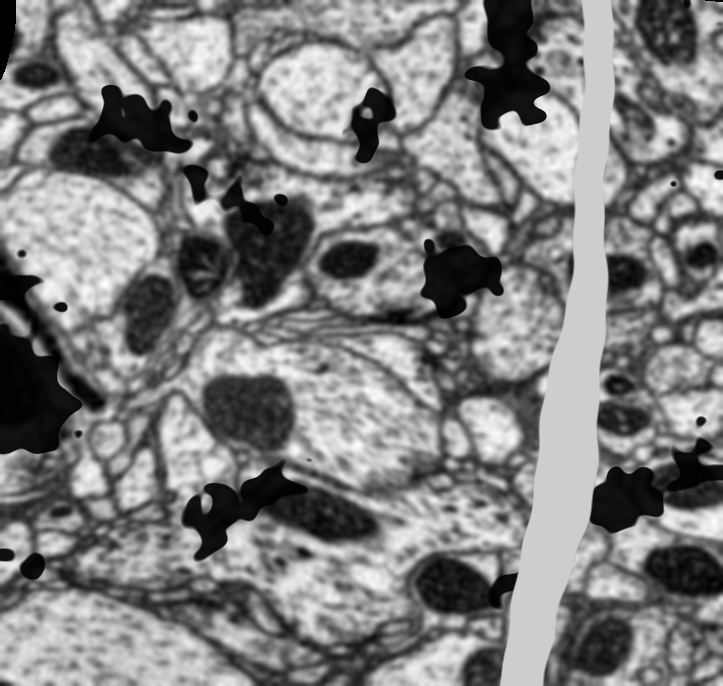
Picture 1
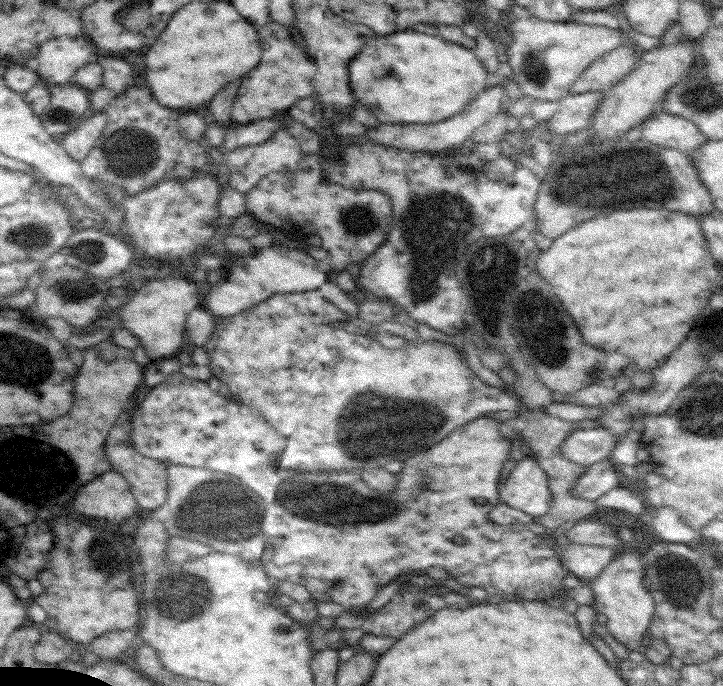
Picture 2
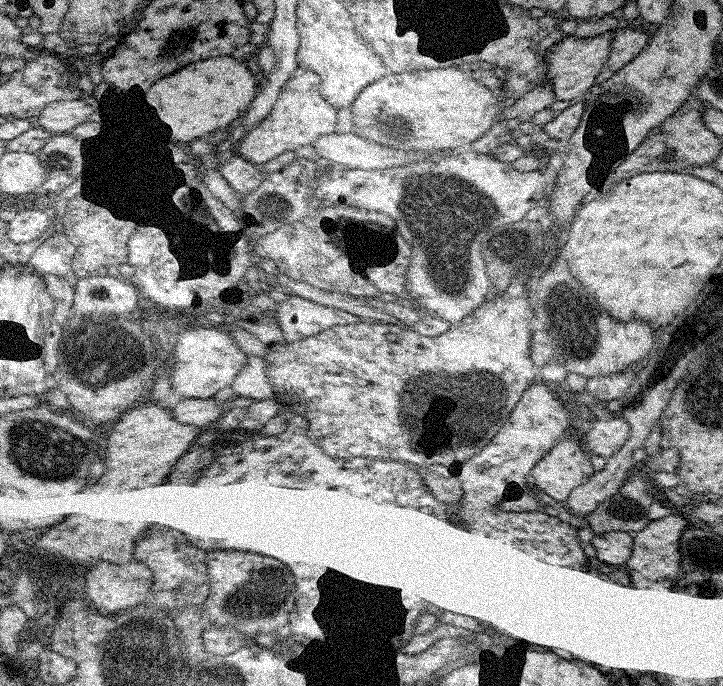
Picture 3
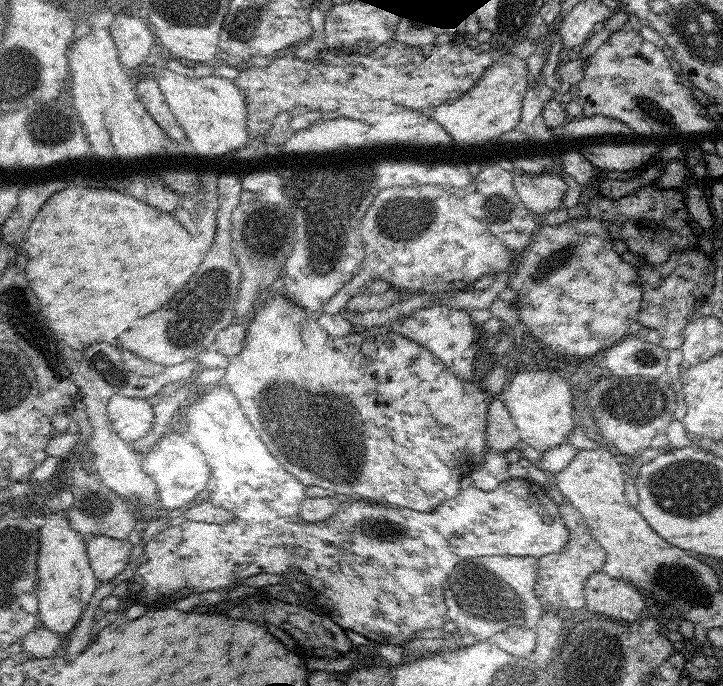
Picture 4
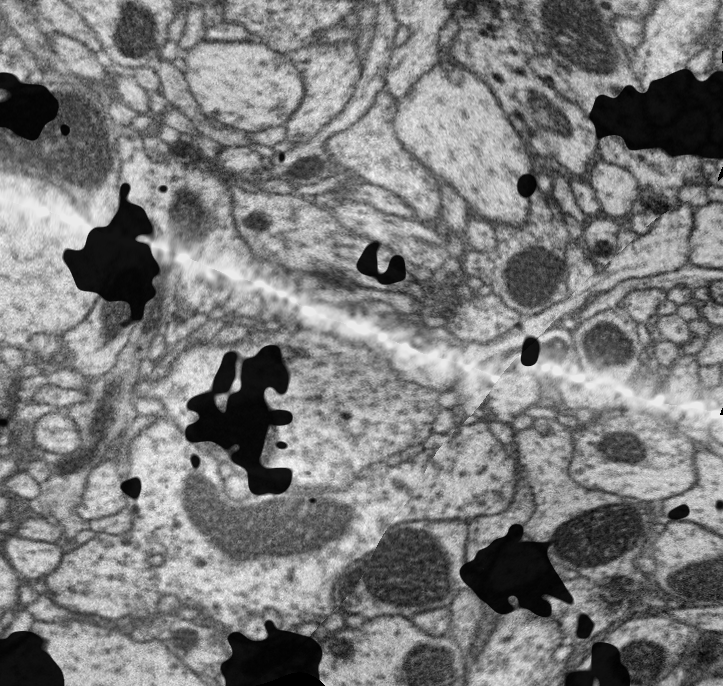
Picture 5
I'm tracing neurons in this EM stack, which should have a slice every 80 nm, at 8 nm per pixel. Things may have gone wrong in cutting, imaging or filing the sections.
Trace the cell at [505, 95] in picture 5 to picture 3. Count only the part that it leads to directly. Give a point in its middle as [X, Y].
[195, 20]

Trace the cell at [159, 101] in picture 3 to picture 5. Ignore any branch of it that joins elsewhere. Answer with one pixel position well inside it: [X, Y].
[462, 129]

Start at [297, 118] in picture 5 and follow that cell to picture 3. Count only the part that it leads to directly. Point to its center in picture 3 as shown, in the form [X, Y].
[330, 46]

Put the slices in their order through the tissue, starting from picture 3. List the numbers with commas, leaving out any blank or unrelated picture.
3, 4, 1, 2, 5

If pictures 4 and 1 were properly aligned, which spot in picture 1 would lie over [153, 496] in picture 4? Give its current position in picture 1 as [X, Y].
[115, 500]

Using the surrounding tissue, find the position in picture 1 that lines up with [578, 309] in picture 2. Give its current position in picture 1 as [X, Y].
[121, 280]

